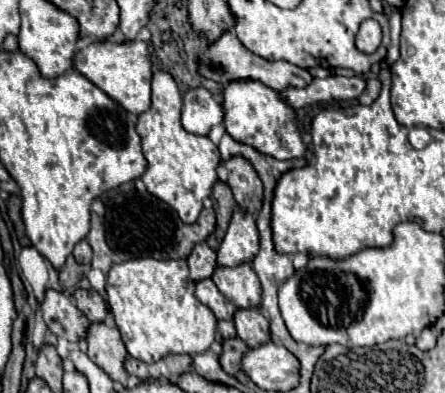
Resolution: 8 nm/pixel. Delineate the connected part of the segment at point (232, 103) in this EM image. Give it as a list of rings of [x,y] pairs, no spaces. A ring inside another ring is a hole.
[[[237,79],[223,85],[223,111],[225,131],[239,143],[251,145],[253,149],[275,157],[275,159],[301,159],[305,157],[307,145],[295,125],[293,107],[281,97],[279,91],[263,85],[255,79]]]

